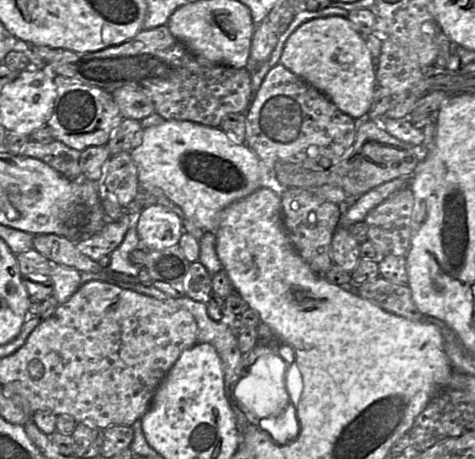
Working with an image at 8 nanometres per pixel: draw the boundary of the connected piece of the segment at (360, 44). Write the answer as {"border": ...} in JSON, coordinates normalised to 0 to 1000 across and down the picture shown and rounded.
{"border":[[[691,35],[634,52],[604,85],[589,137],[749,264],[773,255],[792,196],[785,124],[731,37]]]}

